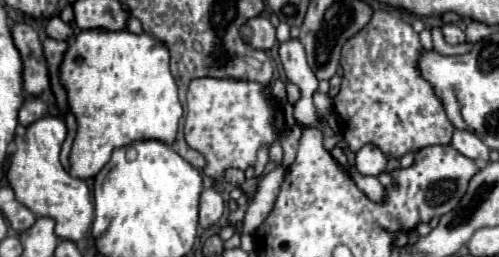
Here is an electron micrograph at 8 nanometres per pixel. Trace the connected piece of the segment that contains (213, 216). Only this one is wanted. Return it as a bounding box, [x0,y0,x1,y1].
[200,188,224,230]

